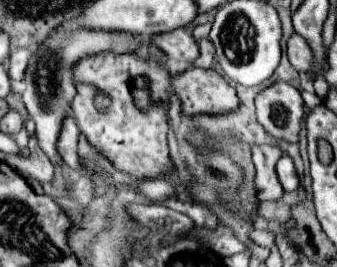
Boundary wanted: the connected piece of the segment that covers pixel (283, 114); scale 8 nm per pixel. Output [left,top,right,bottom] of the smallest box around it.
[256,81,304,143]

